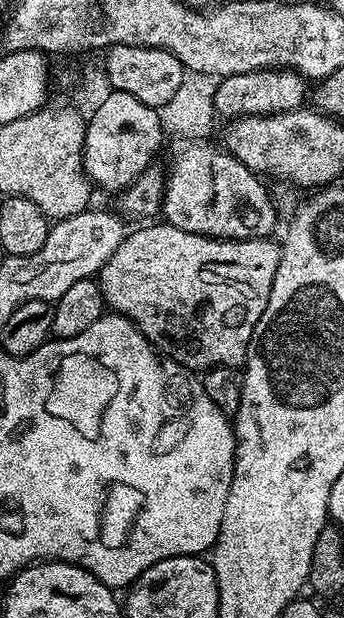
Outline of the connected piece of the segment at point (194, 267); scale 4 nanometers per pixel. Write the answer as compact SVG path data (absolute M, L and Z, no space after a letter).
M157 222L138 226L141 227L138 231L130 230L119 249L115 249L102 265L99 282L108 310L131 320L154 347L170 347L174 351L170 352L183 357L185 366L194 373L204 373L210 367L240 368L245 361L251 333L259 317L263 317L263 309L267 309L271 297L271 285L279 269L280 246L276 242L273 244L274 240L269 237L210 239L184 232L172 223Z

